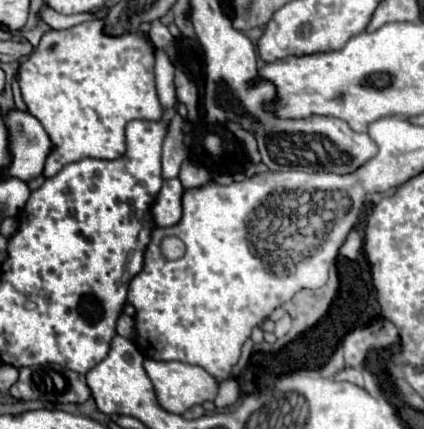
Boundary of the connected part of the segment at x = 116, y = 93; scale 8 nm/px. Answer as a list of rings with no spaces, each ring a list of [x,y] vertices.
[[[87,21],[65,31],[45,33],[39,47],[23,61],[23,87],[21,95],[29,107],[29,113],[41,121],[51,143],[55,145],[53,153],[45,161],[45,177],[59,173],[59,169],[71,161],[85,157],[99,159],[117,159],[125,151],[125,125],[133,119],[159,121],[163,115],[161,103],[155,91],[153,79],[153,55],[147,51],[153,49],[151,41],[145,41],[141,35],[109,37],[103,35],[103,21]]]

